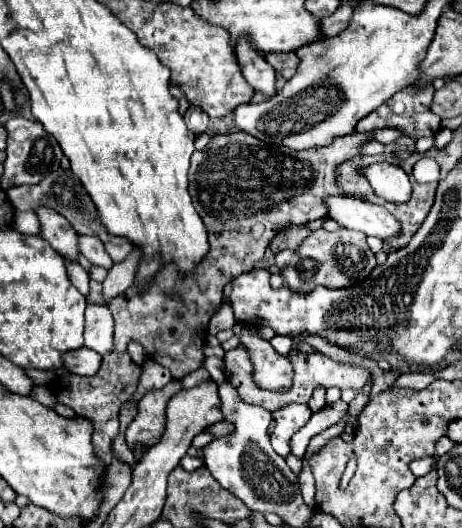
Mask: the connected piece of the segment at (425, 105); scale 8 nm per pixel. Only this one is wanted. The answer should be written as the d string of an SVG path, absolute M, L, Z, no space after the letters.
M429 85L429 89L421 89L421 93L417 93L417 95L411 95L411 93L409 93L409 87L401 89L399 93L393 95L393 99L395 99L397 103L395 103L393 99L391 99L391 103L385 101L385 105L381 105L379 109L375 109L375 111L369 113L367 117L363 117L363 119L357 123L355 131L357 131L357 133L369 133L369 131L373 131L373 129L389 129L389 127L393 127L393 129L399 129L399 131L403 131L405 135L413 137L415 141L421 139L421 137L435 137L435 135L441 131L441 117L431 111L433 91L435 91L433 85Z

